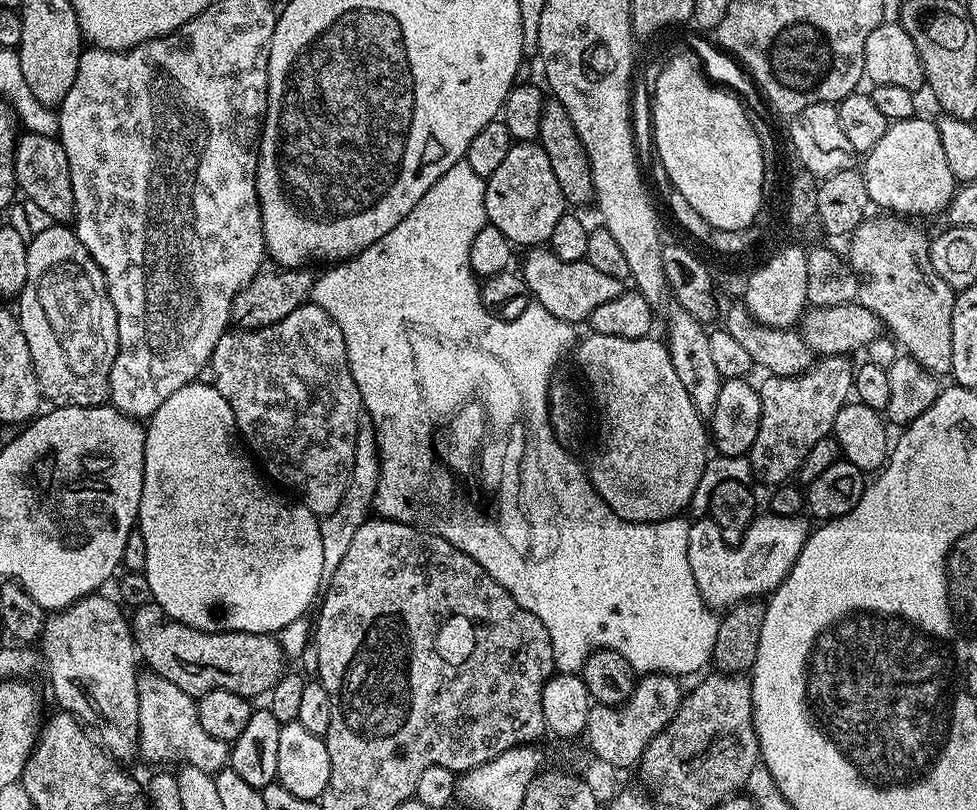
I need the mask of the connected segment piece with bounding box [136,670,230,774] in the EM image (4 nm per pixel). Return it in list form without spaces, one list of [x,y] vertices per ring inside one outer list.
[[[144,670],[137,675],[138,682],[138,726],[140,738],[138,752],[148,760],[172,760],[177,756],[180,762],[190,767],[215,774],[230,760],[230,744],[227,740],[210,738],[198,722],[196,700],[190,694],[178,690],[174,682],[166,682],[157,672]]]

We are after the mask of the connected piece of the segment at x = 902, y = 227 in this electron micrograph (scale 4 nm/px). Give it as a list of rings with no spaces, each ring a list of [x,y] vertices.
[[[888,214],[872,219],[864,219],[851,232],[852,245],[846,251],[860,278],[858,303],[873,312],[877,321],[892,331],[891,339],[926,371],[937,378],[947,377],[952,370],[952,311],[957,293],[938,278],[930,262],[927,235]]]

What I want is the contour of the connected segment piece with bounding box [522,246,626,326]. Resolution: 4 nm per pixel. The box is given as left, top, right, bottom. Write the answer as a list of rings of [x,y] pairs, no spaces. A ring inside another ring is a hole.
[[[544,246],[533,247],[529,252],[532,253],[524,260],[522,275],[528,284],[531,299],[550,310],[555,318],[564,319],[567,323],[583,325],[588,316],[598,310],[598,306],[610,302],[610,298],[618,298],[618,294],[626,291],[625,281],[610,278],[610,274],[601,274],[585,259],[562,262],[562,258]]]

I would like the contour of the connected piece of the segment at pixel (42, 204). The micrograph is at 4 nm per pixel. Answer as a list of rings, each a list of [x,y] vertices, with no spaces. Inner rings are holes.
[[[21,131],[16,138],[16,161],[14,162],[16,187],[40,212],[45,212],[52,222],[68,222],[76,215],[74,188],[70,186],[70,162],[66,162],[66,150],[57,137],[43,137]]]

